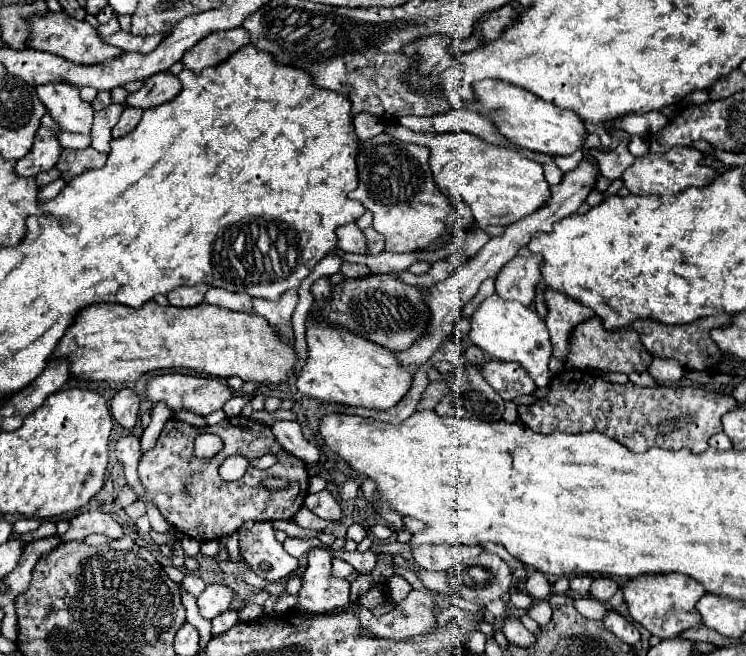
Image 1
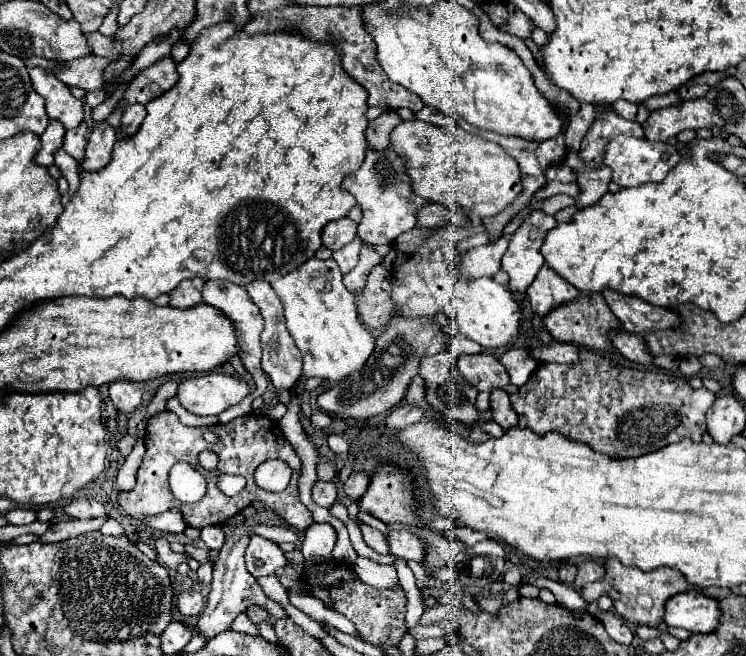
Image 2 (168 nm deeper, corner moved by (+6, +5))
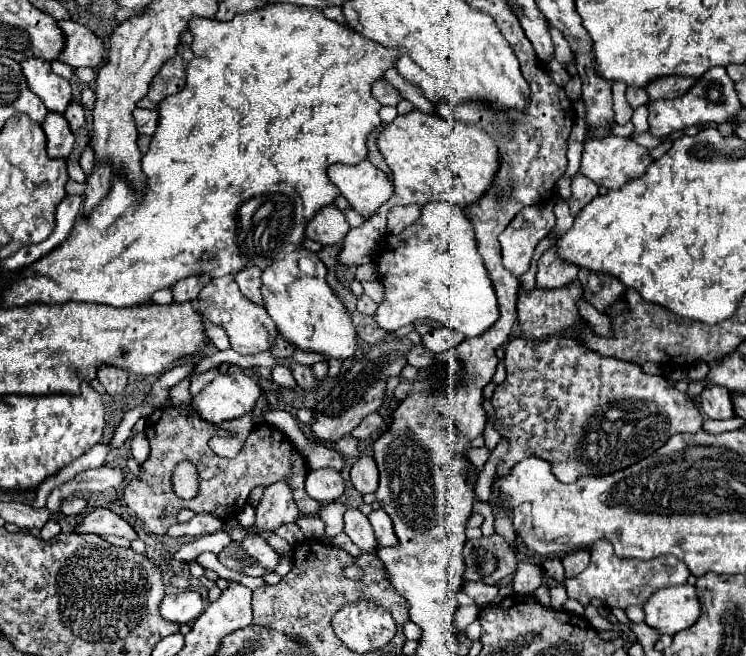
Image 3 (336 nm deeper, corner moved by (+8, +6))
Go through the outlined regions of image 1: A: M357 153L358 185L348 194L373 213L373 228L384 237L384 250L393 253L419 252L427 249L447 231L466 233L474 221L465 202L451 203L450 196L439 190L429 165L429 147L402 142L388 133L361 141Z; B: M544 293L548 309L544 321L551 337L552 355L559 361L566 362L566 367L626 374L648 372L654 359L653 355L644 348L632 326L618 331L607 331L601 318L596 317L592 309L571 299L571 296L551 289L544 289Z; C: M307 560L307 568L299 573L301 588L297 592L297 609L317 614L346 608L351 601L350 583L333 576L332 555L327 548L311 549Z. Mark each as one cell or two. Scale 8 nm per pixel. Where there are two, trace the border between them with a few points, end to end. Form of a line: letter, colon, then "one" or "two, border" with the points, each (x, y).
A: one
B: two, border (595, 316), (581, 322), (572, 330), (568, 340), (569, 352), (566, 361)
C: one

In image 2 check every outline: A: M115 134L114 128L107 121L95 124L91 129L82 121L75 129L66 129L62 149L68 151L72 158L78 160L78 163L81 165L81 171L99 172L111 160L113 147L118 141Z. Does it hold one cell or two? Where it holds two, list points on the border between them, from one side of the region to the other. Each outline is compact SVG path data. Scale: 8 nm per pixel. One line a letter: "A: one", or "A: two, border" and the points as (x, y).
A: two, border (89, 129), (83, 158), (79, 163)

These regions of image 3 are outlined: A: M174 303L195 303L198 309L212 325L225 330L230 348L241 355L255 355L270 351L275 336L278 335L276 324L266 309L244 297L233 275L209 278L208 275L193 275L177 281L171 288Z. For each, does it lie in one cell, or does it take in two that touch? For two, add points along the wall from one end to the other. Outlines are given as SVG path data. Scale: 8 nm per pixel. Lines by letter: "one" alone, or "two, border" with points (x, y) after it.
A: two, border (211, 278), (200, 289), (195, 302)

